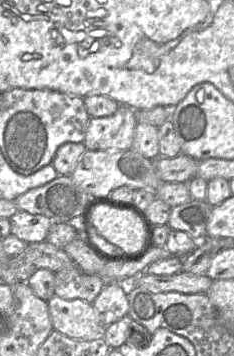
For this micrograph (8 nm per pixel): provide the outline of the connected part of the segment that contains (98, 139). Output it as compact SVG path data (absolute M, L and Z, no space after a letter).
M119 105L113 115L90 117L83 143L88 150L127 150L132 147L136 126L136 111Z

